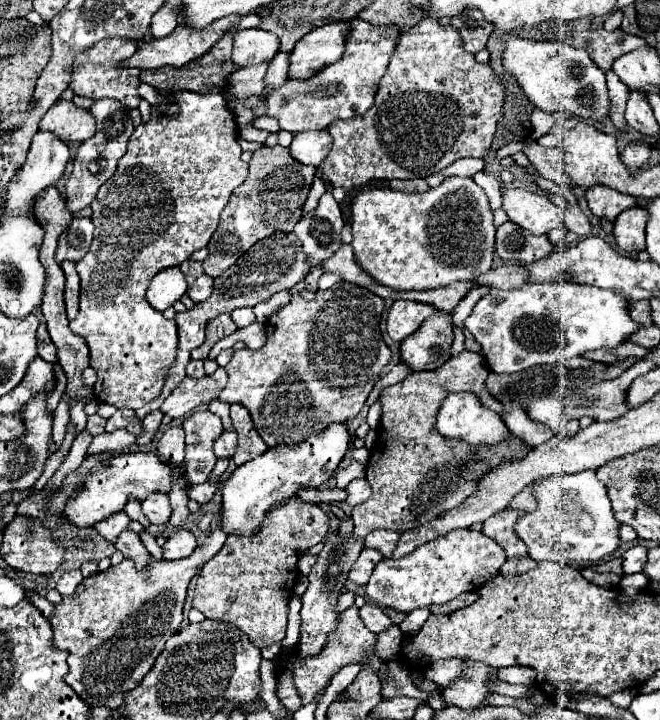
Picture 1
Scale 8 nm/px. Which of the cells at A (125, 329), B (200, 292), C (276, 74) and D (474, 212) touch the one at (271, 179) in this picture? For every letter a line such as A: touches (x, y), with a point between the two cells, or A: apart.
A: touches (227, 203)
B: touches (208, 275)
C: apart
D: apart

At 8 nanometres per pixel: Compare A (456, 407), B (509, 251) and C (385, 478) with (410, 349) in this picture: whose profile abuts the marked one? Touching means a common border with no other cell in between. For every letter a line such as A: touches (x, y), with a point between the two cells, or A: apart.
A: apart
B: apart
C: touches (431, 370)

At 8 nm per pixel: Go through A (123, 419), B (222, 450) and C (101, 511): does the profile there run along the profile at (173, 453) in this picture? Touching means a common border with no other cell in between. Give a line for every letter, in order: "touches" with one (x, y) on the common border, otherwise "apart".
A: apart
B: apart
C: touches (164, 460)

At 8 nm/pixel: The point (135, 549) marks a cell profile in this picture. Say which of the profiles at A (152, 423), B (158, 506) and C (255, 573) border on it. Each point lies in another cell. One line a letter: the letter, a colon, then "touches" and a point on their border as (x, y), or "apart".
A: apart
B: apart
C: apart

